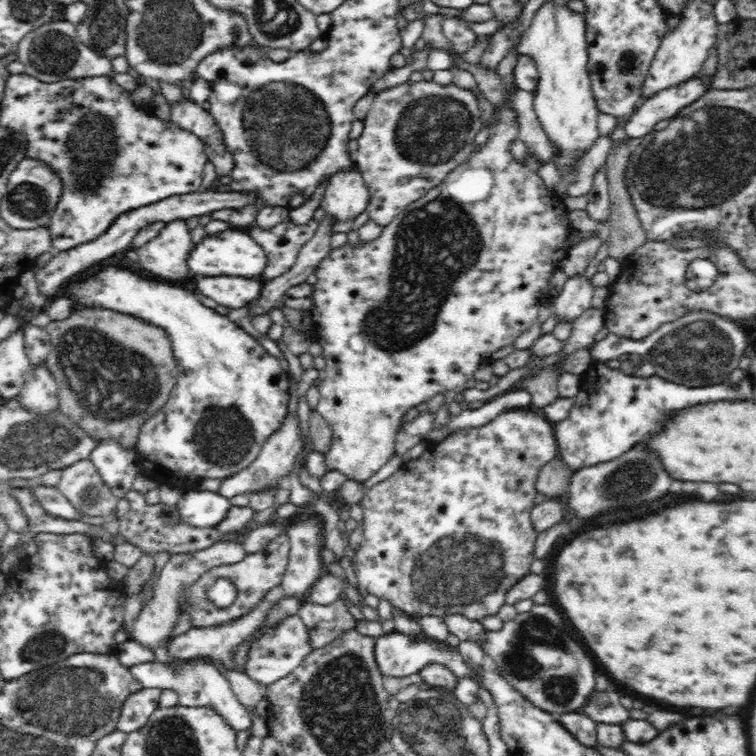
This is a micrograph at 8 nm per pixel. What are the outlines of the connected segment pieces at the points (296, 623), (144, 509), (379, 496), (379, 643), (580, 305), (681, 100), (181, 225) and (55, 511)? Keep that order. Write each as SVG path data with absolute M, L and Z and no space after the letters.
M298 614L286 616L278 622L276 628L264 628L254 634L255 642L246 658L244 672L260 684L269 685L276 680L288 676L297 666L304 662L304 658L313 651L308 627Z
M133 488L127 492L125 498L130 503L130 510L119 522L119 534L124 542L137 546L143 553L189 553L204 550L222 538L214 526L196 528L182 522L178 509L173 505L164 506L162 503L155 506L148 505L144 494Z
M530 407L502 412L490 423L453 432L445 440L430 444L418 458L410 459L389 478L375 484L371 489L366 489L365 496L359 502L363 511L363 523L360 526L363 529L364 540L351 558L352 568L358 579L357 592L363 597L372 594L382 600L388 600L393 607L395 606L412 619L428 615L443 617L445 611L451 610L457 610L474 621L482 620L484 616L498 614L500 606L505 603L506 592L516 582L520 582L524 576L531 573L530 565L536 560L534 542L539 532L534 529L530 520L530 514L536 506L534 498L539 493L534 484L542 466L556 456L558 456L558 448L553 424Z
M396 632L375 637L375 661L383 676L402 678L419 673L426 665L436 663L450 669L457 677L472 677L470 666L458 654L458 648L452 650L445 642L424 636L408 636L406 633Z
M583 274L568 278L562 291L553 300L557 322L574 322L591 308L595 286Z
M692 77L686 82L670 87L640 103L628 115L625 131L628 138L639 138L651 134L655 129L677 116L682 108L698 100L711 89L710 79Z
M172 220L164 223L164 228L149 243L136 248L140 268L150 272L150 277L166 282L184 282L190 276L188 254L192 250L192 235L185 220Z
M37 484L29 489L44 511L50 513L51 516L66 520L78 520L82 517L82 513L61 494L57 487Z

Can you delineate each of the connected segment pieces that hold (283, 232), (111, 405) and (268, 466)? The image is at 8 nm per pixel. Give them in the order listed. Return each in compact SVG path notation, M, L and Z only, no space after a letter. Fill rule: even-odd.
M289 217L271 229L250 226L248 234L264 249L266 268L263 280L282 276L296 264L300 248L316 234L318 223L312 218L305 225L294 225Z
M75 307L64 320L52 319L45 329L51 344L45 364L58 383L60 411L94 441L111 439L126 449L134 450L141 427L164 407L177 382L177 361L173 358L172 344L166 332L134 316L86 307Z
M287 413L286 418L283 420L281 428L270 438L266 440L266 443L262 446L262 450L258 453L256 460L250 463L250 466L244 468L235 475L223 479L219 490L217 491L220 497L226 499L234 498L244 492L260 492L260 490L280 490L283 486L287 486L287 478L296 464L296 458L303 450L303 440L301 439L301 428L299 414L296 417L292 417Z

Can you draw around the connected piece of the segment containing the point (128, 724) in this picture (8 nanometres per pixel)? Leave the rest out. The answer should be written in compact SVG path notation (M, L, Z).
M142 687L138 692L131 693L122 706L117 729L130 734L145 728L150 714L160 704L160 691L159 688Z

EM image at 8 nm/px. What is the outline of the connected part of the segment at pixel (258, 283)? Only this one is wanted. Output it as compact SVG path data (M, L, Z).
M200 276L196 288L216 304L226 308L242 308L256 300L261 293L263 280L244 276Z

